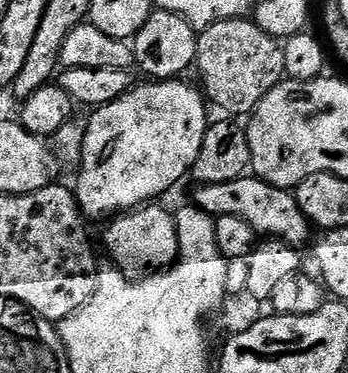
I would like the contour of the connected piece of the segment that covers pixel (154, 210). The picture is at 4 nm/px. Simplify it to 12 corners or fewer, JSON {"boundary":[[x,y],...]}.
{"boundary":[[147,203],[115,216],[106,249],[119,270],[178,260],[173,212]]}

